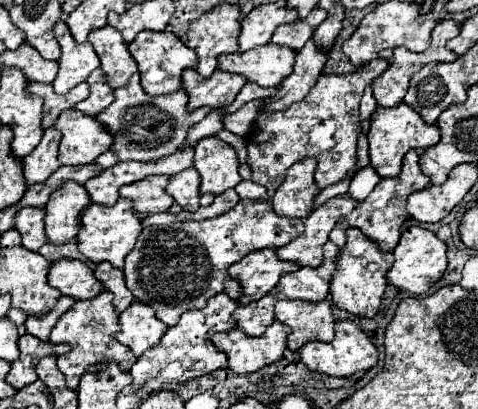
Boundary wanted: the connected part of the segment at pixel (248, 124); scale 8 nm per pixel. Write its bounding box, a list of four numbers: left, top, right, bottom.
[225,101,257,135]

